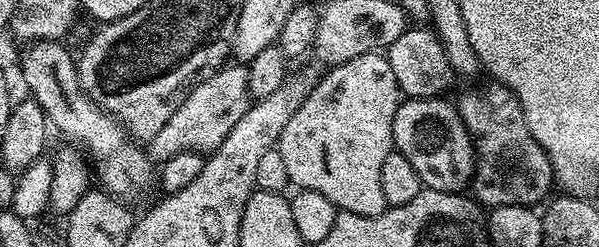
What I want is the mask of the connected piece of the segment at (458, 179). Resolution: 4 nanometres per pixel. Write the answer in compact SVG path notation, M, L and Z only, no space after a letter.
M415 97L402 100L393 120L393 147L419 171L422 186L444 193L461 193L470 188L473 174L477 172L477 151L473 148L473 137L467 131L463 119L457 113L452 100L441 97Z

